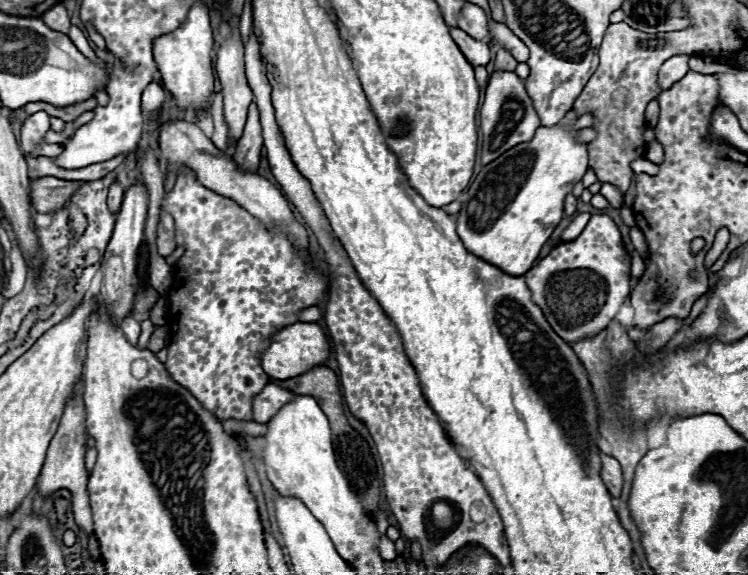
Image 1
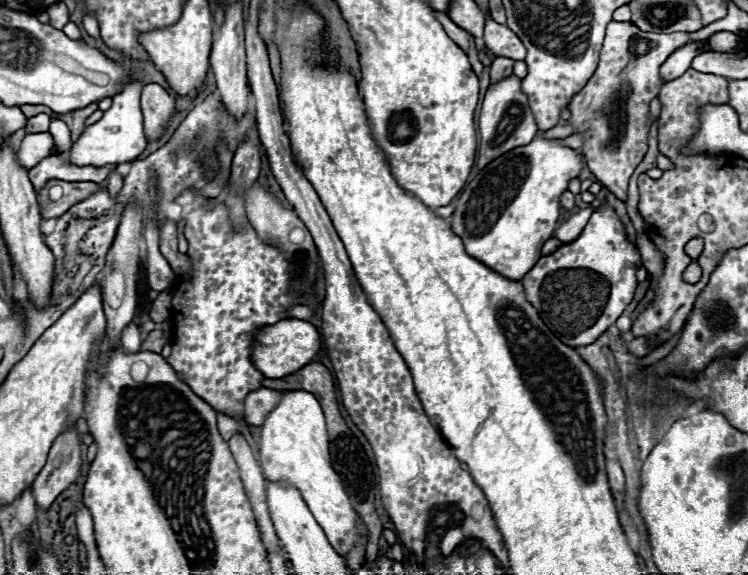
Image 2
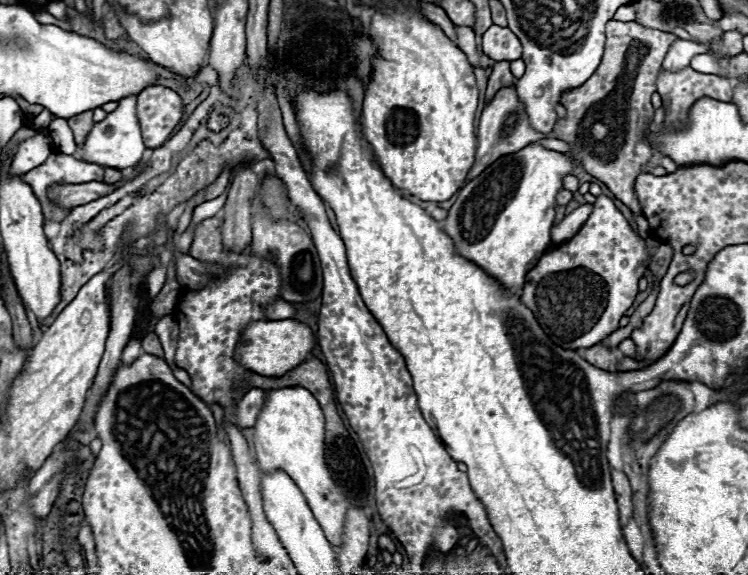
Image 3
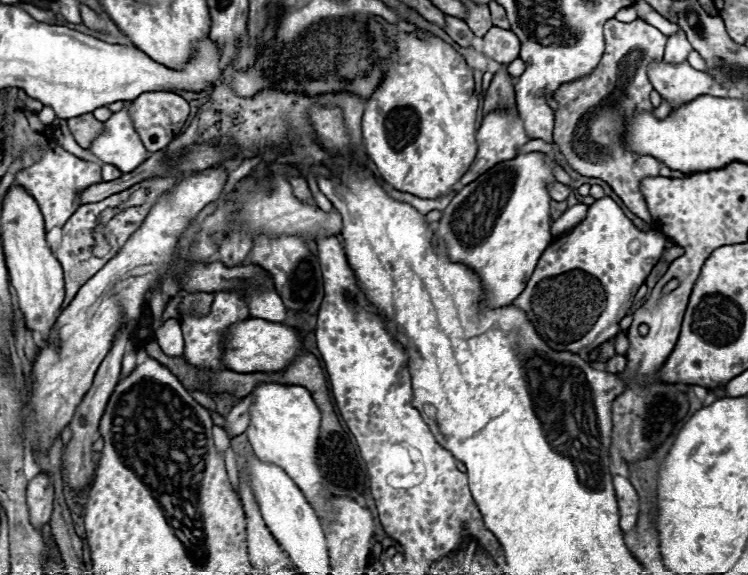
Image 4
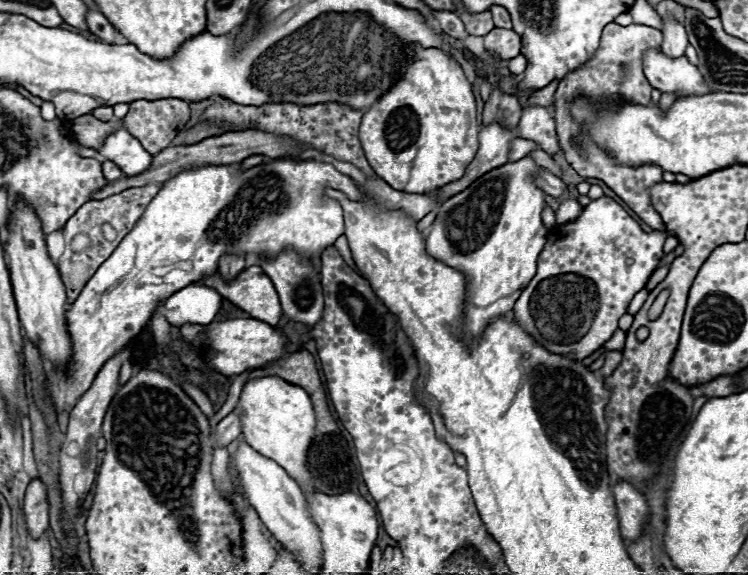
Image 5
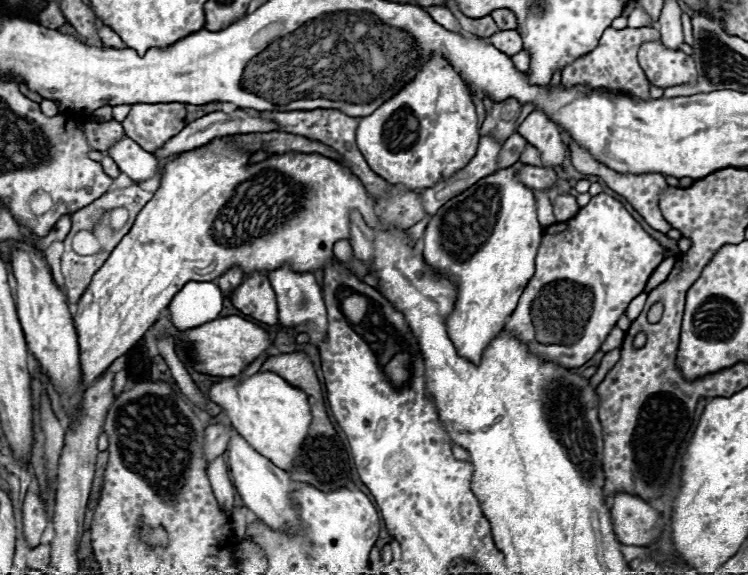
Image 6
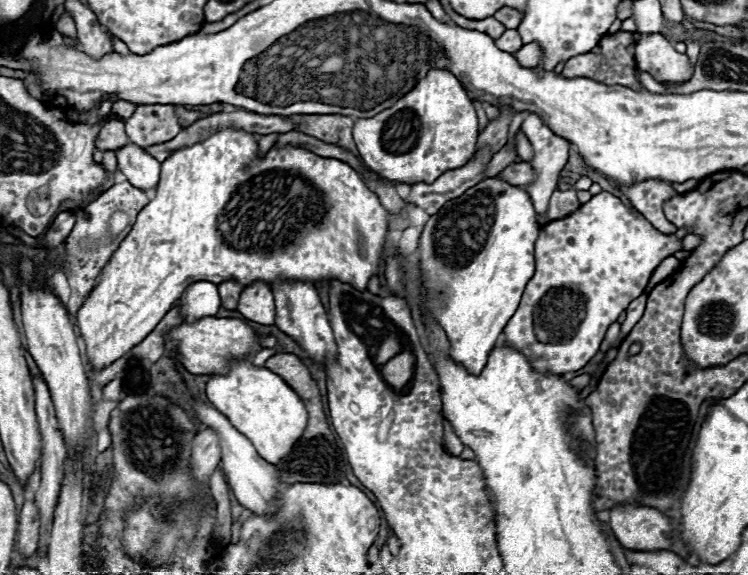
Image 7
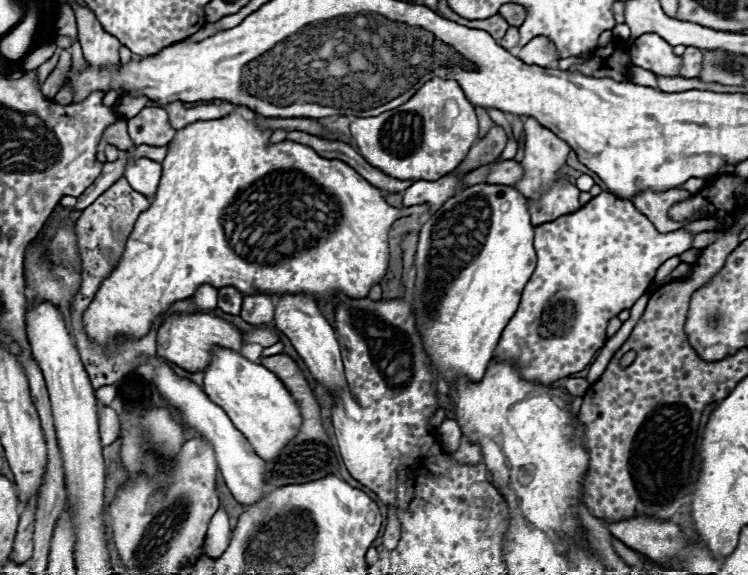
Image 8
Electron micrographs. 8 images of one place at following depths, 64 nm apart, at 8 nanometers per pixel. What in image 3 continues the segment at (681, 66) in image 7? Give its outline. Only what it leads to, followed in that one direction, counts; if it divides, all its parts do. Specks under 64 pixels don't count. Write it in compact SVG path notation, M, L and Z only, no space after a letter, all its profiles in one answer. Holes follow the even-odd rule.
M690 66L676 72L660 70L656 86L666 110L664 124L668 126L676 122L684 124L688 108L696 100L700 100L700 96L712 96L716 100L732 100L732 88L728 80L716 74L696 72Z

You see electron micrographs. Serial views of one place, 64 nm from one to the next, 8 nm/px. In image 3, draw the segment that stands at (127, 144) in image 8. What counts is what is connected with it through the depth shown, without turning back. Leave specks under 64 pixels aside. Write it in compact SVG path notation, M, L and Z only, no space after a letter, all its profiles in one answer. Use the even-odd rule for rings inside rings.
M88 110L88 112L82 112L80 116L72 116L72 118L68 118L68 124L70 124L72 132L74 132L76 144L82 146L96 122L92 120L92 110Z

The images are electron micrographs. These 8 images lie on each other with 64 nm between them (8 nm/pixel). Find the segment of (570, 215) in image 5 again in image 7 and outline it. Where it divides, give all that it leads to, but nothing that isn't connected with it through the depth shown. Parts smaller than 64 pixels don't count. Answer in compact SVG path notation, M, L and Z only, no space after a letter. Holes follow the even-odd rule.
M576 188L570 190L554 190L554 194L550 196L548 202L548 210L546 210L546 218L548 220L558 220L564 218L568 214L572 214L574 210L580 208L580 202L576 198Z

